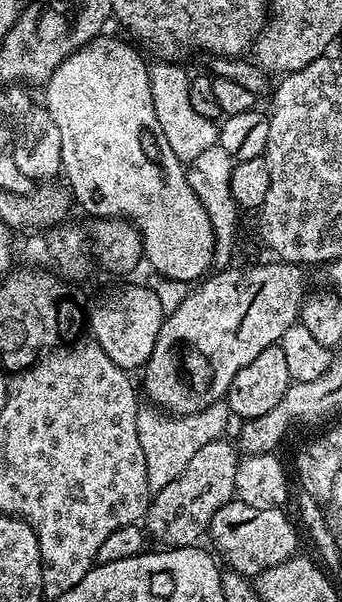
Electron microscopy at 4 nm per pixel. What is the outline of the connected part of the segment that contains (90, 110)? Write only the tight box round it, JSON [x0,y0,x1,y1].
[45,34,215,282]

